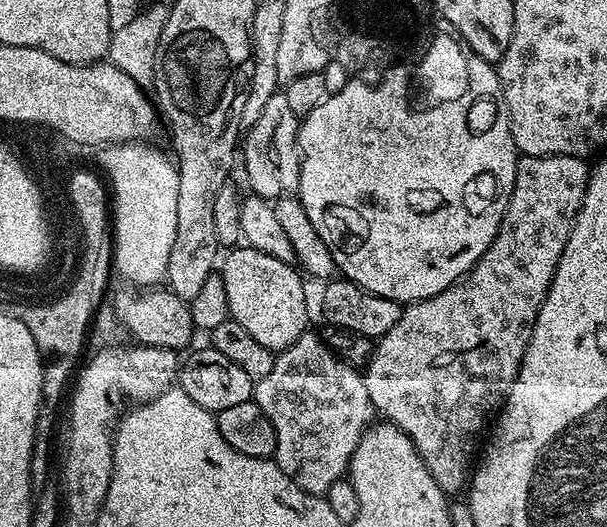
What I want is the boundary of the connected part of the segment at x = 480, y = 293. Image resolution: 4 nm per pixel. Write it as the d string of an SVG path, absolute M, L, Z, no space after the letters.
M556 154L555 156L531 156L530 158L518 157L515 188L511 192L511 200L503 212L499 232L495 236L495 240L491 240L487 252L483 252L483 256L479 256L477 263L458 282L443 288L443 292L439 292L439 296L431 296L427 300L408 303L402 309L395 328L391 328L391 332L387 332L381 338L376 339L369 365L364 367L363 370L365 383L367 384L367 396L371 396L374 411L384 421L402 430L415 444L423 464L427 464L427 472L431 472L431 476L435 476L435 484L439 484L439 488L446 496L453 496L456 490L464 491L466 489L471 471L475 465L475 455L479 450L479 442L476 442L477 433L481 429L484 431L487 423L494 417L495 412L500 411L506 396L509 395L511 384L517 379L521 361L527 352L527 344L531 340L531 332L535 328L535 320L539 316L539 308L551 288L551 280L555 276L559 256L563 256L563 248L567 248L567 240L571 236L571 228L573 227L573 217L576 216L583 204L589 171L590 167L587 165L586 159L576 158L575 156Z

